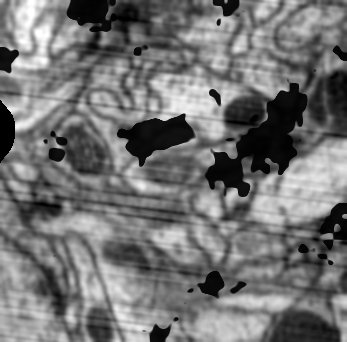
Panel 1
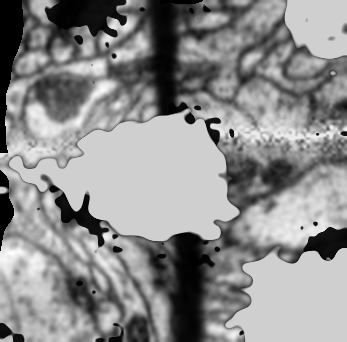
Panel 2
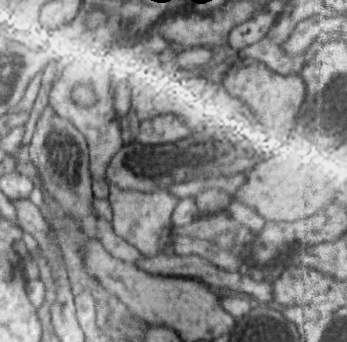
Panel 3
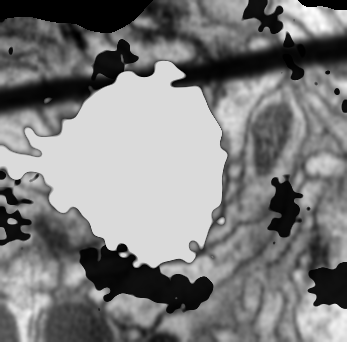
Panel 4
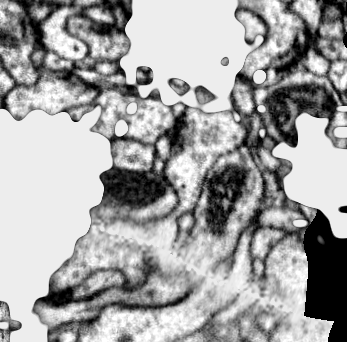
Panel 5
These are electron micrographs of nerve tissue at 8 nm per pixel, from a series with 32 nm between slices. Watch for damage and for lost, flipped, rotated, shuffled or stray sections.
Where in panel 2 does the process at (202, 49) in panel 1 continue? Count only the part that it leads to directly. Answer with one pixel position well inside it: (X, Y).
(218, 49)

